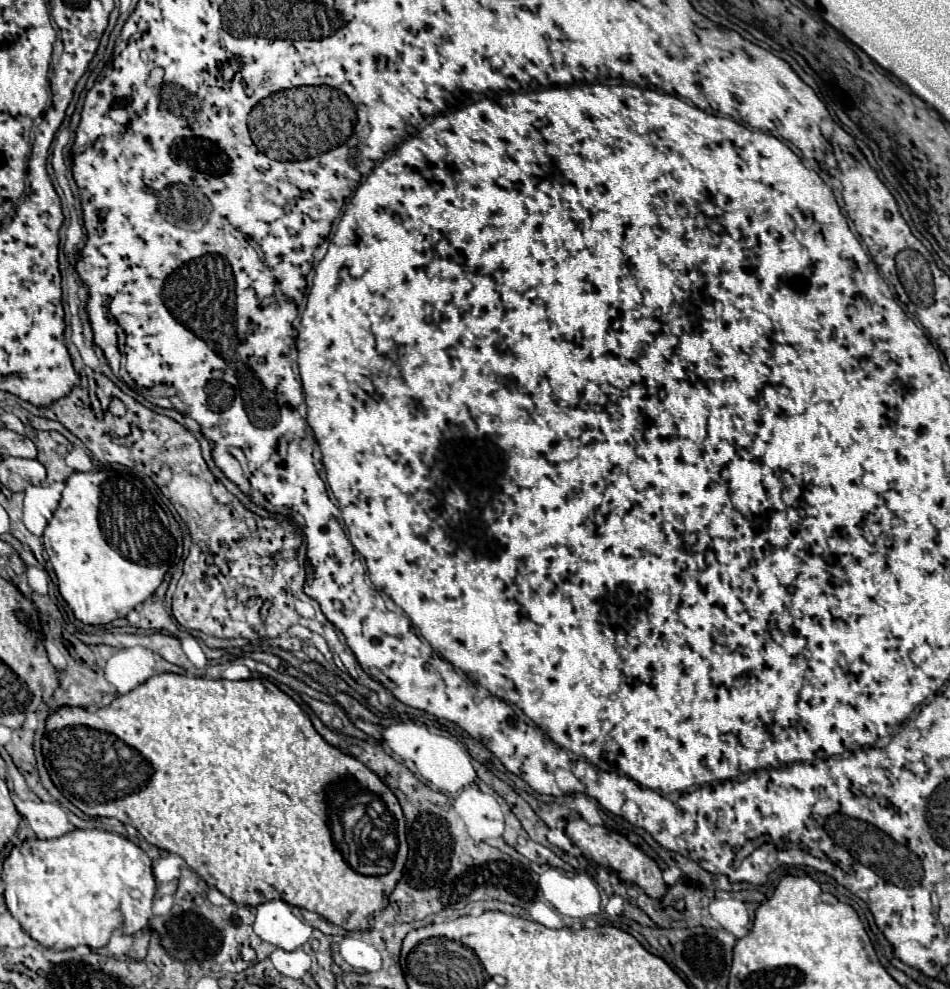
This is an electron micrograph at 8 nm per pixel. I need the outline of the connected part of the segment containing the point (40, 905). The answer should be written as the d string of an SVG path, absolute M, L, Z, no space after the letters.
M71 830L61 838L33 840L11 850L3 864L5 902L21 928L41 946L69 950L79 944L103 948L111 936L131 936L143 930L151 918L157 882L147 854L131 840L105 830Z

